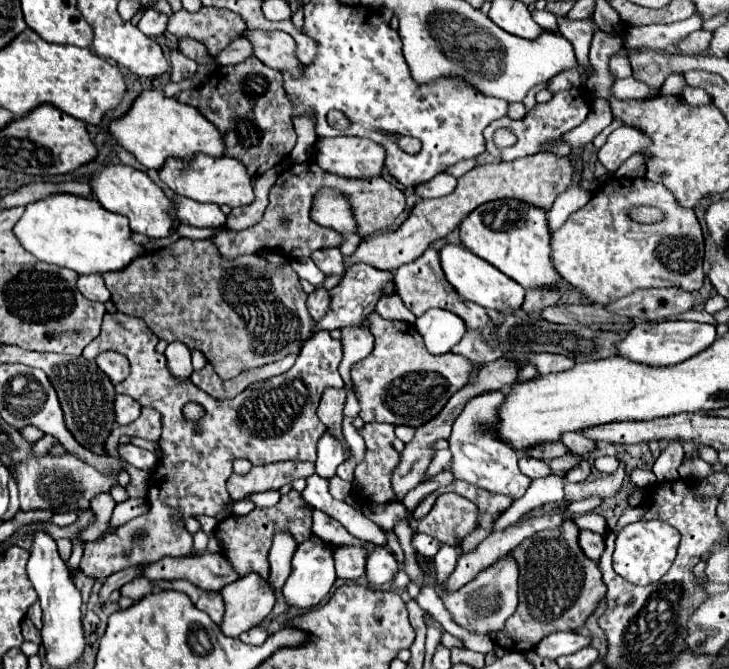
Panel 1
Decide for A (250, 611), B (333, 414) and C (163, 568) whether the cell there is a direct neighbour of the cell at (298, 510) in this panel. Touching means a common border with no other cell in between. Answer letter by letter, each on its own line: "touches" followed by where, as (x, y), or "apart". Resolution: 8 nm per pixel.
A: touches (257, 573)
B: apart
C: touches (229, 563)

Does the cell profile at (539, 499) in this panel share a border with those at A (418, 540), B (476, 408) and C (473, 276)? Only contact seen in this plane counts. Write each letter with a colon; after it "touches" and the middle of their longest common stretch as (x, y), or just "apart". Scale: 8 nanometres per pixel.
A: apart
B: touches (525, 492)
C: apart

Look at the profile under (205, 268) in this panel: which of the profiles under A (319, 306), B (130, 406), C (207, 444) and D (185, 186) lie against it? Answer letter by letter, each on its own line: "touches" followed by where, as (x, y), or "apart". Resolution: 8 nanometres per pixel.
A: touches (307, 309)
B: apart
C: touches (143, 321)
D: apart

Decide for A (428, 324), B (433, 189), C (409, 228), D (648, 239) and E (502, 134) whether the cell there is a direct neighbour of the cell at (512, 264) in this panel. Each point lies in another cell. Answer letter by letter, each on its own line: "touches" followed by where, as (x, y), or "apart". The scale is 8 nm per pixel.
A: apart
B: apart
C: touches (504, 199)
D: touches (551, 260)
E: apart

